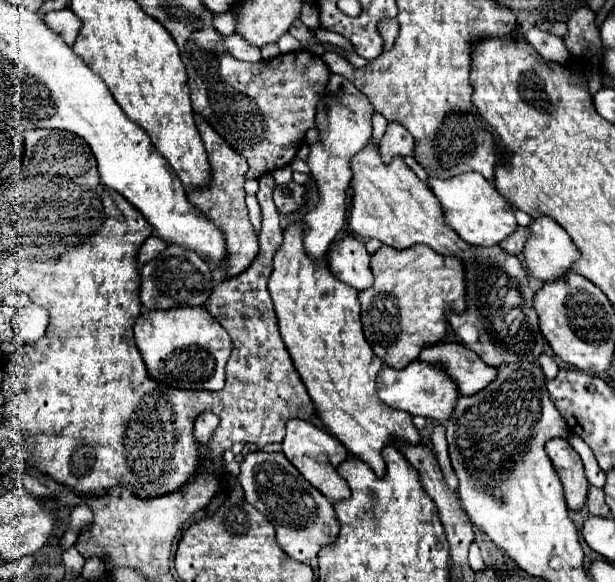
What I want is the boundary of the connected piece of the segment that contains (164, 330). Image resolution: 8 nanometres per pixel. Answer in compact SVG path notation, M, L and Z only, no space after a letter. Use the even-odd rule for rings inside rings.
M180 307L168 311L142 311L134 323L134 339L148 377L176 389L220 391L224 367L232 351L226 329L202 307Z

